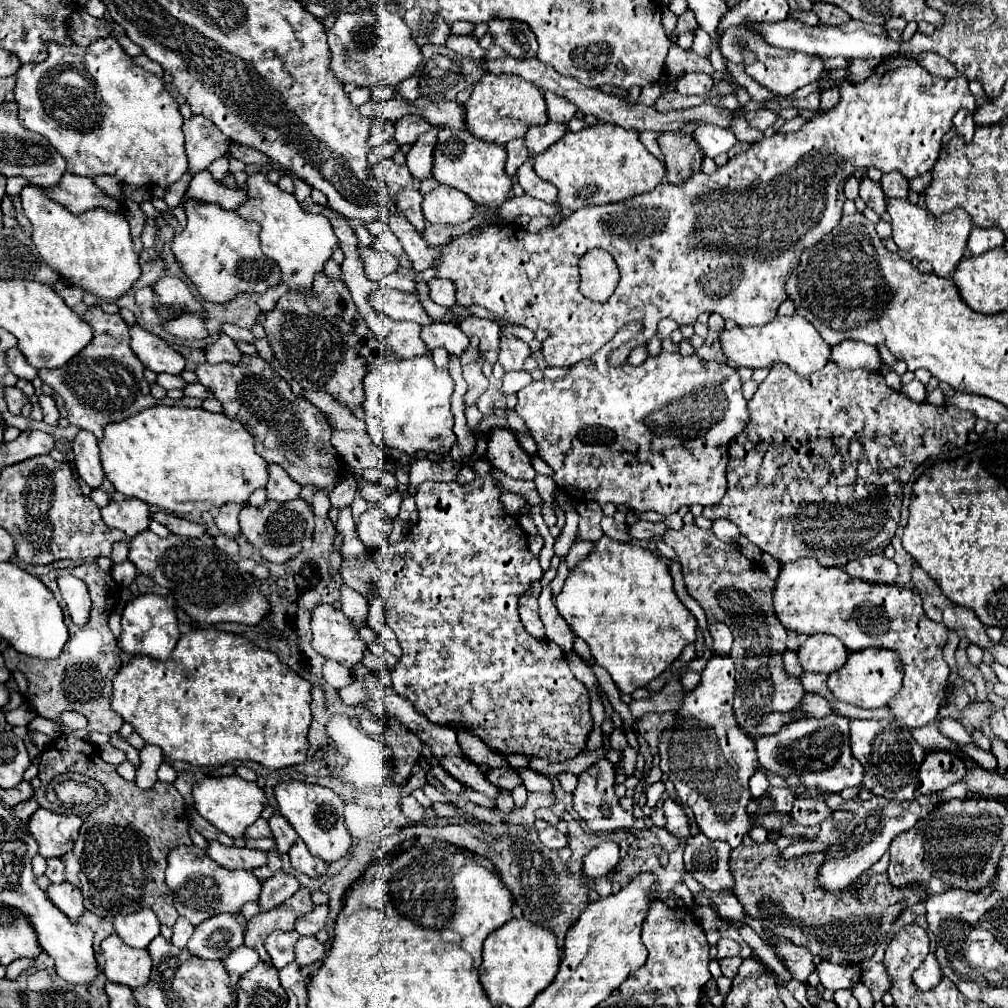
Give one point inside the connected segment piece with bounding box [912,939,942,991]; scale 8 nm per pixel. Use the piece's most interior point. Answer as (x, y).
(928, 975)

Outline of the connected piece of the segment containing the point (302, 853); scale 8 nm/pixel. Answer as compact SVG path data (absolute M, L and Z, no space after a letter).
M300 839L294 841L292 849L288 851L288 857L292 868L301 871L303 874L324 874L328 867L322 859L314 857L310 853L310 849L304 845L304 841L300 841Z

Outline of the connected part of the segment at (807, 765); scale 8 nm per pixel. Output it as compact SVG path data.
M826 715L822 719L798 719L782 727L774 735L756 739L760 769L782 779L796 775L806 789L822 789L840 793L844 787L862 785L862 765L850 751L850 721L842 715Z

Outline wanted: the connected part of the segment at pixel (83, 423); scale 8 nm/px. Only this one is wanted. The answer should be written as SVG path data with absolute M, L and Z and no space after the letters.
M90 307L84 313L84 321L92 327L92 341L74 355L66 365L58 369L40 369L40 379L50 385L66 403L66 411L72 415L68 421L80 429L86 429L102 441L104 427L128 419L144 409L158 405L160 401L150 395L150 387L142 375L144 365L130 349L128 325L120 315L104 313L100 307Z

